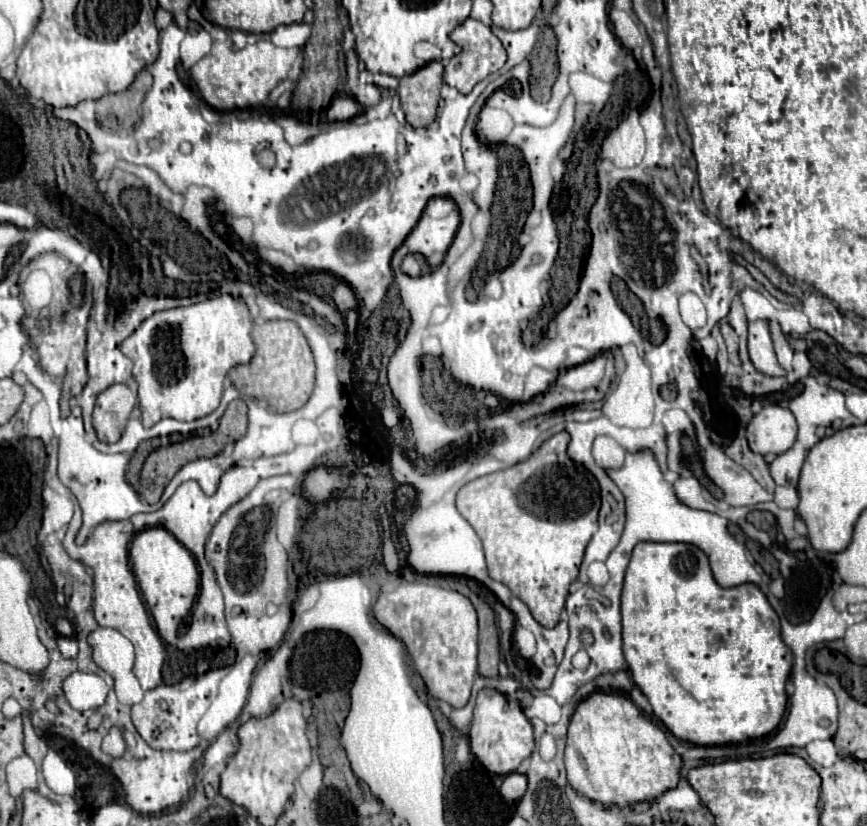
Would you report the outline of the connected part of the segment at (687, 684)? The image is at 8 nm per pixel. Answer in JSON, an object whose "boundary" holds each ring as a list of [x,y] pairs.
{"boundary":[[[636,544],[622,590],[622,626],[624,658],[632,678],[676,738],[698,746],[720,746],[762,738],[778,728],[788,704],[786,680],[792,668],[792,650],[780,638],[778,614],[756,584],[722,588],[712,576],[708,556],[698,546]]]}

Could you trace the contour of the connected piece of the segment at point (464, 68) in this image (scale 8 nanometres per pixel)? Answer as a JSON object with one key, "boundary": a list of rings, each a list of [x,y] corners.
{"boundary":[[[468,18],[466,22],[462,22],[458,28],[454,28],[450,38],[456,40],[458,32],[470,32],[470,36],[462,36],[460,34],[460,44],[462,44],[462,52],[456,54],[454,58],[450,58],[448,62],[448,86],[458,88],[462,94],[468,94],[480,80],[484,80],[488,74],[498,72],[504,62],[506,62],[506,50],[502,46],[502,42],[492,34],[490,26]]]}

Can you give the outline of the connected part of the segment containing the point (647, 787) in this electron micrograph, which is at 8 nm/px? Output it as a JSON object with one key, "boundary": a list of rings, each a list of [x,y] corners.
{"boundary":[[[596,692],[576,708],[566,740],[568,784],[582,796],[618,808],[654,802],[680,782],[682,758],[668,744],[666,734],[644,718],[632,700]]]}

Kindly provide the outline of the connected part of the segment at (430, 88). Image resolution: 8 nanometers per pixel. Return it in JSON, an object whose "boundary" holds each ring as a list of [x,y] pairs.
{"boundary":[[[436,60],[428,62],[410,76],[400,78],[398,96],[408,124],[414,128],[428,126],[436,118],[444,66]]]}

